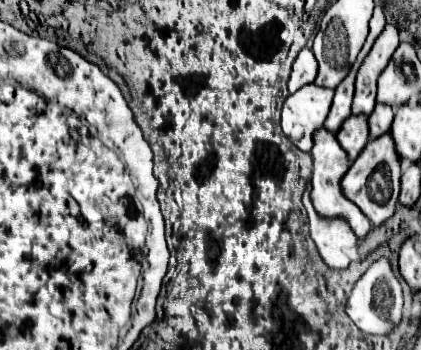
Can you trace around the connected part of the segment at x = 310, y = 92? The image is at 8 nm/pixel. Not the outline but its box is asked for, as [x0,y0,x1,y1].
[282,83,332,149]

